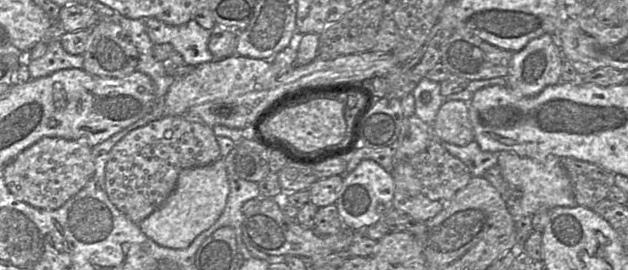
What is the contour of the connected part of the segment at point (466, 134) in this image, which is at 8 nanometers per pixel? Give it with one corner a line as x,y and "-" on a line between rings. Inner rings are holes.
463,100
442,103
432,126
433,136
440,142
464,146
475,140
469,102

